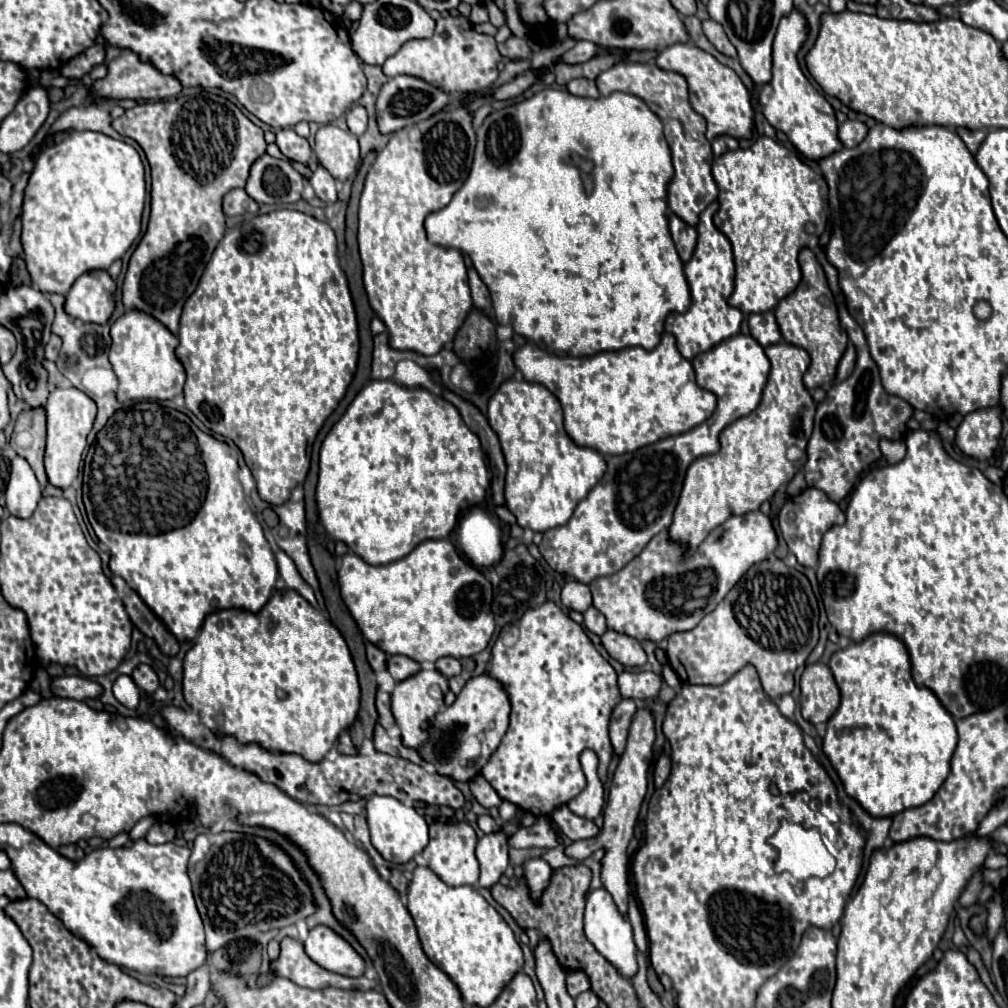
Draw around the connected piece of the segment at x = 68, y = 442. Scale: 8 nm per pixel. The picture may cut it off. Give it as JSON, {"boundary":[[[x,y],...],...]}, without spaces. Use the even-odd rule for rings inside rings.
{"boundary":[[[75,387],[53,389],[49,393],[45,413],[47,413],[47,449],[45,449],[47,477],[51,485],[59,489],[67,489],[79,473],[81,453],[87,447],[87,435],[93,427],[97,405],[89,395],[85,395]]]}

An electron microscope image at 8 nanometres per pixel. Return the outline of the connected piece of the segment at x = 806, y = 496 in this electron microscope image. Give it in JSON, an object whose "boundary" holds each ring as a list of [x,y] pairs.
{"boundary":[[[809,487],[801,495],[789,499],[779,511],[779,527],[781,527],[783,539],[787,541],[789,551],[797,557],[797,561],[803,567],[817,567],[817,551],[823,535],[833,525],[843,525],[843,519],[845,519],[845,513],[839,509],[839,505],[833,503],[823,491],[815,487]]]}

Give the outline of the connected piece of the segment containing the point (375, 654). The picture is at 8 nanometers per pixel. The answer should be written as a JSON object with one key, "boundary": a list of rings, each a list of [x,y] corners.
{"boundary":[[[365,643],[365,649],[367,649],[367,659],[369,659],[369,663],[371,663],[371,667],[377,671],[377,669],[385,669],[385,659],[387,659],[387,655],[379,649],[379,647],[375,647],[373,643]]]}

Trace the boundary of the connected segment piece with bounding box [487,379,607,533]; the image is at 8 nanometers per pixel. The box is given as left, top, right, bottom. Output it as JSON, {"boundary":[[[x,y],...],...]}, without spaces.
{"boundary":[[[507,379],[501,383],[497,393],[489,399],[487,419],[491,429],[497,433],[501,441],[501,449],[507,463],[507,477],[505,477],[505,503],[509,511],[517,517],[517,523],[523,529],[533,531],[547,531],[559,525],[565,525],[573,515],[577,503],[587,497],[587,493],[599,483],[603,477],[607,463],[603,455],[595,449],[583,449],[571,441],[563,427],[563,409],[557,397],[539,383],[529,381],[515,381]]]}

